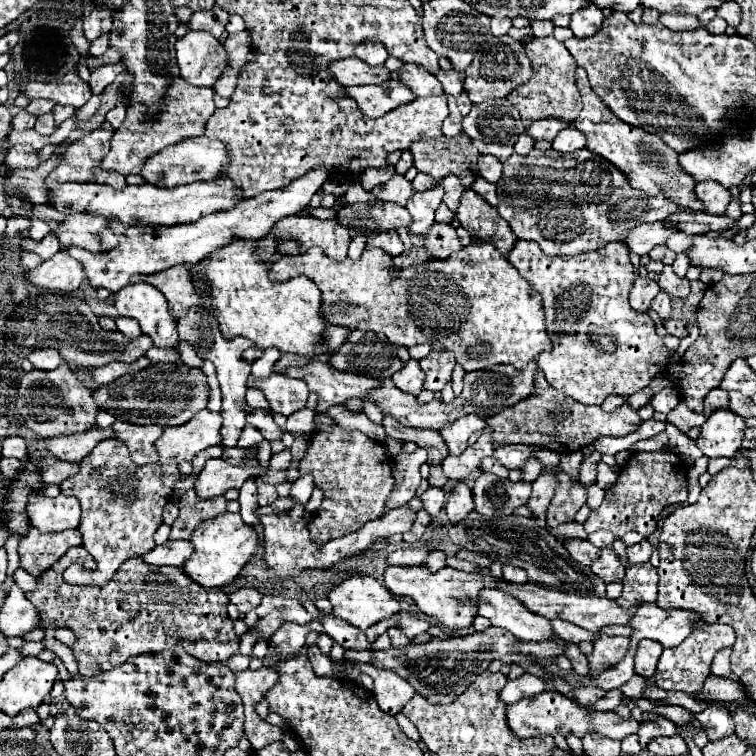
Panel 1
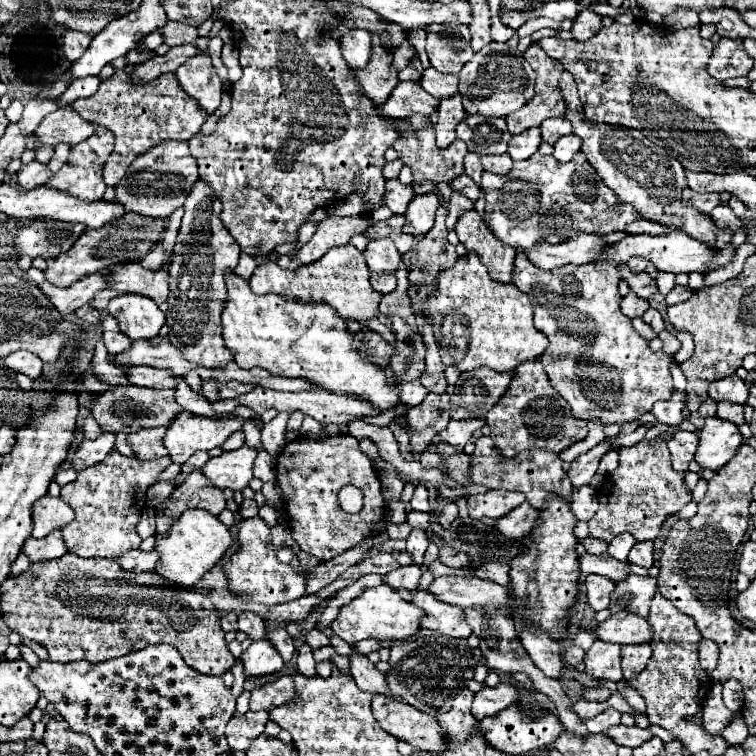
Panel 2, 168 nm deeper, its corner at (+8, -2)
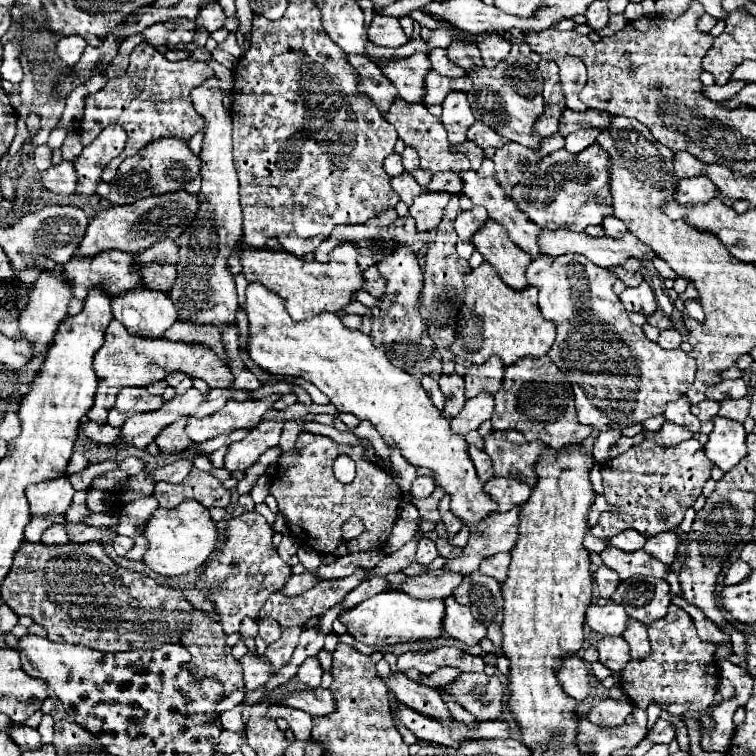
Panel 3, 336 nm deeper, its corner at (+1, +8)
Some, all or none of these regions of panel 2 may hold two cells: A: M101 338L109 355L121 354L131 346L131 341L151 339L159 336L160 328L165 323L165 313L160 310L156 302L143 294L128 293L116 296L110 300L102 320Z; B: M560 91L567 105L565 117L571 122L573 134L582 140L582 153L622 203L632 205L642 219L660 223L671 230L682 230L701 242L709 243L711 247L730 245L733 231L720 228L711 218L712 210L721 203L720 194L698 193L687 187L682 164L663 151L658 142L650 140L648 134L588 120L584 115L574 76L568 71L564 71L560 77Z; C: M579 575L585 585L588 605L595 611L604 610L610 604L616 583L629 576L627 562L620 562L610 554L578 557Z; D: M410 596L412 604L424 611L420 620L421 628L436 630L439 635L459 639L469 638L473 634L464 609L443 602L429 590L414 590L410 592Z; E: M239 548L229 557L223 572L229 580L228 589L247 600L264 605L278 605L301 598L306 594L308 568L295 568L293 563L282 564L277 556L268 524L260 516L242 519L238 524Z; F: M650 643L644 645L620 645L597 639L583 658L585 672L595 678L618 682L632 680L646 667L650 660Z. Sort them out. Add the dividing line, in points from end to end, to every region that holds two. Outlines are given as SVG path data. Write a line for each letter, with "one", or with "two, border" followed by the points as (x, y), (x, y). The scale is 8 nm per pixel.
A: two, border (106, 313), (109, 312), (115, 318), (119, 328), (131, 340)
B: two, border (687, 187), (682, 192), (681, 198), (701, 212), (710, 215)
C: two, border (582, 578), (588, 573), (597, 573), (609, 577), (615, 583)
D: one
E: one
F: two, border (622, 645), (620, 648), (620, 667), (623, 678)

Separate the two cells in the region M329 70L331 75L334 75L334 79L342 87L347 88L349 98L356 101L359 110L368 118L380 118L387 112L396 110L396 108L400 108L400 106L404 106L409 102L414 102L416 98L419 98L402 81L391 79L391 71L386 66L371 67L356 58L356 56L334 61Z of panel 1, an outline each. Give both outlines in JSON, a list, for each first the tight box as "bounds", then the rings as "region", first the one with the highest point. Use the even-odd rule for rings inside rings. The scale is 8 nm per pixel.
[{"bounds":[330,56,391,87],"region":[[[356,56],[334,61],[330,65],[331,75],[342,87],[377,85],[391,79],[391,71],[384,65],[371,67]]]},{"bounds":[347,79,419,119],"region":[[[393,79],[383,84],[349,87],[347,93],[349,98],[356,101],[362,114],[372,119],[380,118],[387,112],[419,98],[402,81]]]}]

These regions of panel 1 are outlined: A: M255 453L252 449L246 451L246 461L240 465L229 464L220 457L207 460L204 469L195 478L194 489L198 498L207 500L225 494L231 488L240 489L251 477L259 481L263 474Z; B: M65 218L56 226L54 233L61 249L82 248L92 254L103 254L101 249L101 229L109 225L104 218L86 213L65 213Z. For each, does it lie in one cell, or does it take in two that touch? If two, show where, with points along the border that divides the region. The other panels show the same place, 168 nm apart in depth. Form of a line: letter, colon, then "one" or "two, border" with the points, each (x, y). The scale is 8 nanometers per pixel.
A: one
B: one

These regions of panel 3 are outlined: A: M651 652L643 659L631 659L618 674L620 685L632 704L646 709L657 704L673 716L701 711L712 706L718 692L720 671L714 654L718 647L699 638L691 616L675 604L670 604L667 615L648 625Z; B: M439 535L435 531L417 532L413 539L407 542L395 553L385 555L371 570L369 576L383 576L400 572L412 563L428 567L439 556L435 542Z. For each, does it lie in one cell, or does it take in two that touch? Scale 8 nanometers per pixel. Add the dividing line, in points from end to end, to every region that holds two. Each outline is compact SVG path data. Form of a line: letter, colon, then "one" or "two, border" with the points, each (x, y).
A: one
B: two, border (434, 542), (428, 537), (421, 537), (416, 545), (414, 561)

